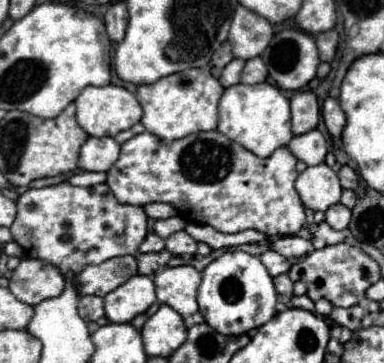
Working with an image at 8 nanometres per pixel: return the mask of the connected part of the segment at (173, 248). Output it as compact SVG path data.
M178 231L166 239L166 249L172 255L196 255L196 241L186 231Z

